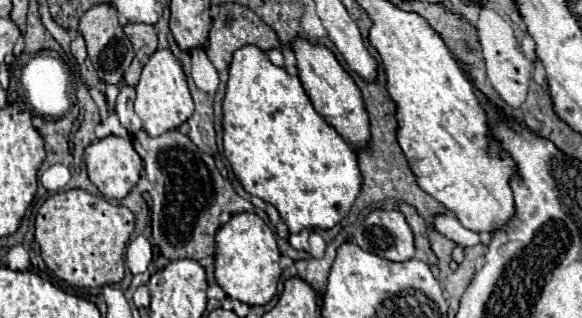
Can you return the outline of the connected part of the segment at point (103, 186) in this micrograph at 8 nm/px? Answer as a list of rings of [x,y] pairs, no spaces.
[[[108,136],[102,140],[96,140],[94,144],[90,144],[84,152],[86,158],[86,166],[88,166],[88,176],[90,180],[98,186],[98,190],[106,196],[106,198],[114,198],[114,200],[122,200],[138,182],[140,178],[140,170],[142,170],[142,158],[136,154],[134,146],[130,140],[126,138],[118,138],[118,136]]]

